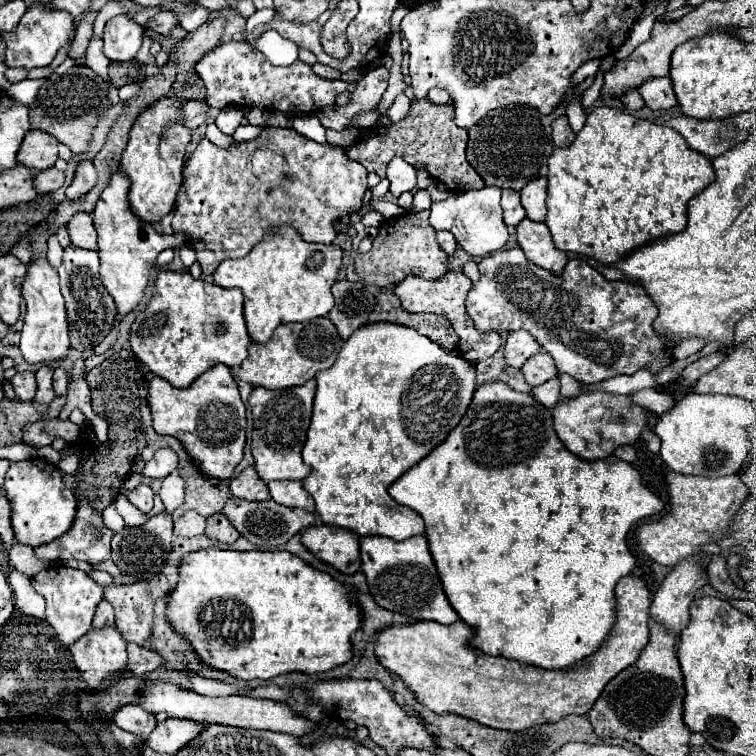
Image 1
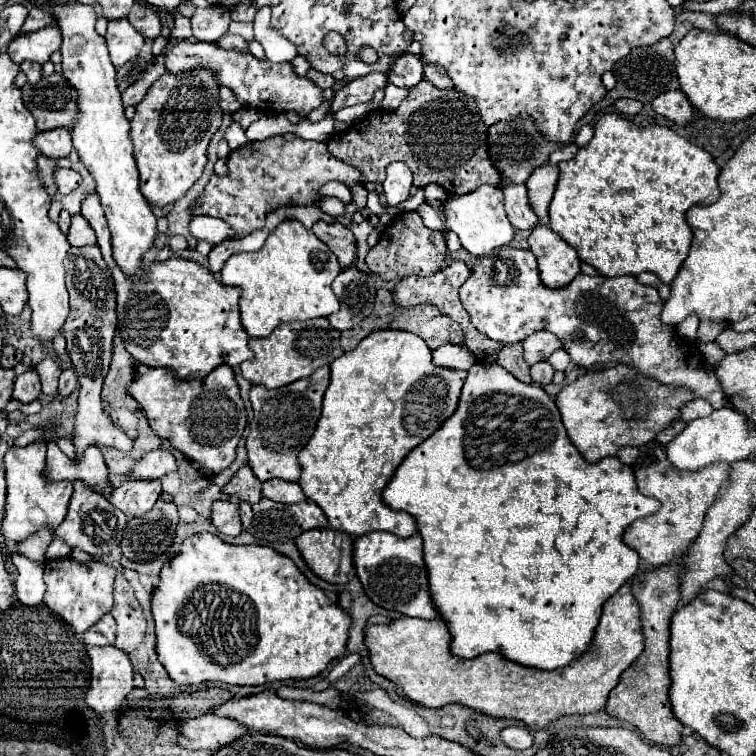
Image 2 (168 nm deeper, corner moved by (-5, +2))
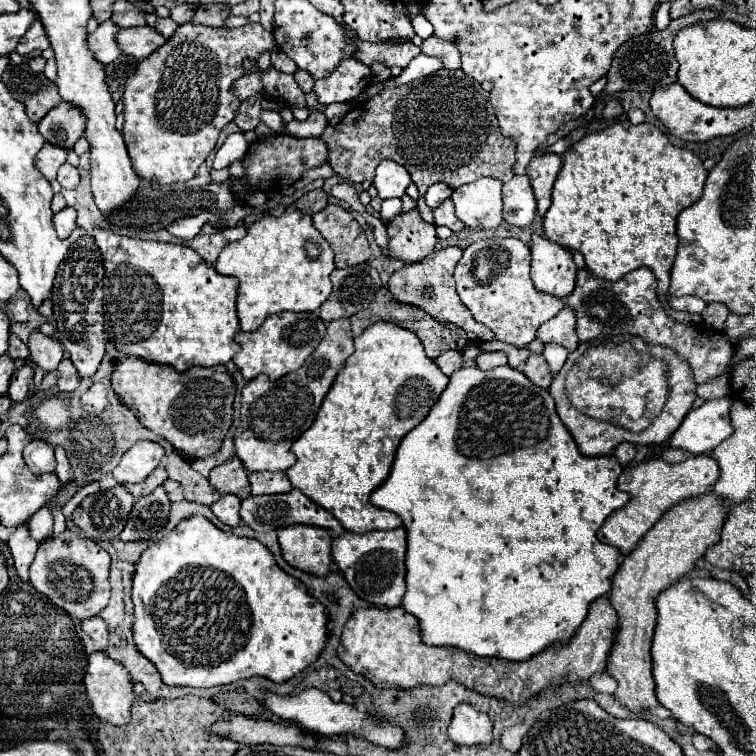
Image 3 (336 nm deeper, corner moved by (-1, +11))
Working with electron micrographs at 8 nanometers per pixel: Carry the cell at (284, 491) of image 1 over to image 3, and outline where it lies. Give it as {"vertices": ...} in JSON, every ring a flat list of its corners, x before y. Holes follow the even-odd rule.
{"vertices":[[248,473,248,481,252,487,252,495,274,495,274,493,288,493,292,489,286,473]]}

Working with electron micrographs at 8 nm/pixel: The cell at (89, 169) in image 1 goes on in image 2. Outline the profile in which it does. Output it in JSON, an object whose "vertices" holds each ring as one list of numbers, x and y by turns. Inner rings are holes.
{"vertices":[[94,192,84,198,82,216,94,228,102,256,112,268,118,294,120,334,134,360,150,368,172,368,180,380,200,380,220,364,236,368,244,360,252,358,248,334,238,310,240,288,224,286,204,266,182,258,156,262,146,276,126,280,112,260,110,230,106,226,100,198]]}

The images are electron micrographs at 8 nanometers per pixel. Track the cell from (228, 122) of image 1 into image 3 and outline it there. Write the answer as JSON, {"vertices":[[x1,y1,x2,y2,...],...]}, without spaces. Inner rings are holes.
{"vertices":[[232,133,226,143,218,149,216,159,214,159,214,169,224,169,230,163,234,163,236,159,242,159,248,151,248,143,244,139,242,133]]}

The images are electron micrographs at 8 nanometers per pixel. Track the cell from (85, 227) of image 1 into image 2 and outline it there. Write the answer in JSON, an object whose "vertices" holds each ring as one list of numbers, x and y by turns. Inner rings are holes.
{"vertices":[[82,214,72,216,72,224,66,238,72,246,96,246,96,234,88,220,82,218]]}

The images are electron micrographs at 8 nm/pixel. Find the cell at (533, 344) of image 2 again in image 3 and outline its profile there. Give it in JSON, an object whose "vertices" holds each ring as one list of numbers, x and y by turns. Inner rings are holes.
{"vertices":[[562,307,562,311,552,317,550,321,542,323,538,329,538,339,544,343,558,343,566,347,568,351,574,351,578,347,578,337,576,337,576,313,574,309]]}

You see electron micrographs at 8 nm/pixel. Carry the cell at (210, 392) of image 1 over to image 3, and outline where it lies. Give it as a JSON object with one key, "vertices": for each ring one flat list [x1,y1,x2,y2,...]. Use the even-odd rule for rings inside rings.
{"vertices":[[120,357,114,363,112,389,122,405,138,413,138,421,152,433,162,435,172,447,186,457,210,457,222,445,222,439,232,425,234,381,224,365,190,367,184,373,168,365,156,365,138,357]]}

